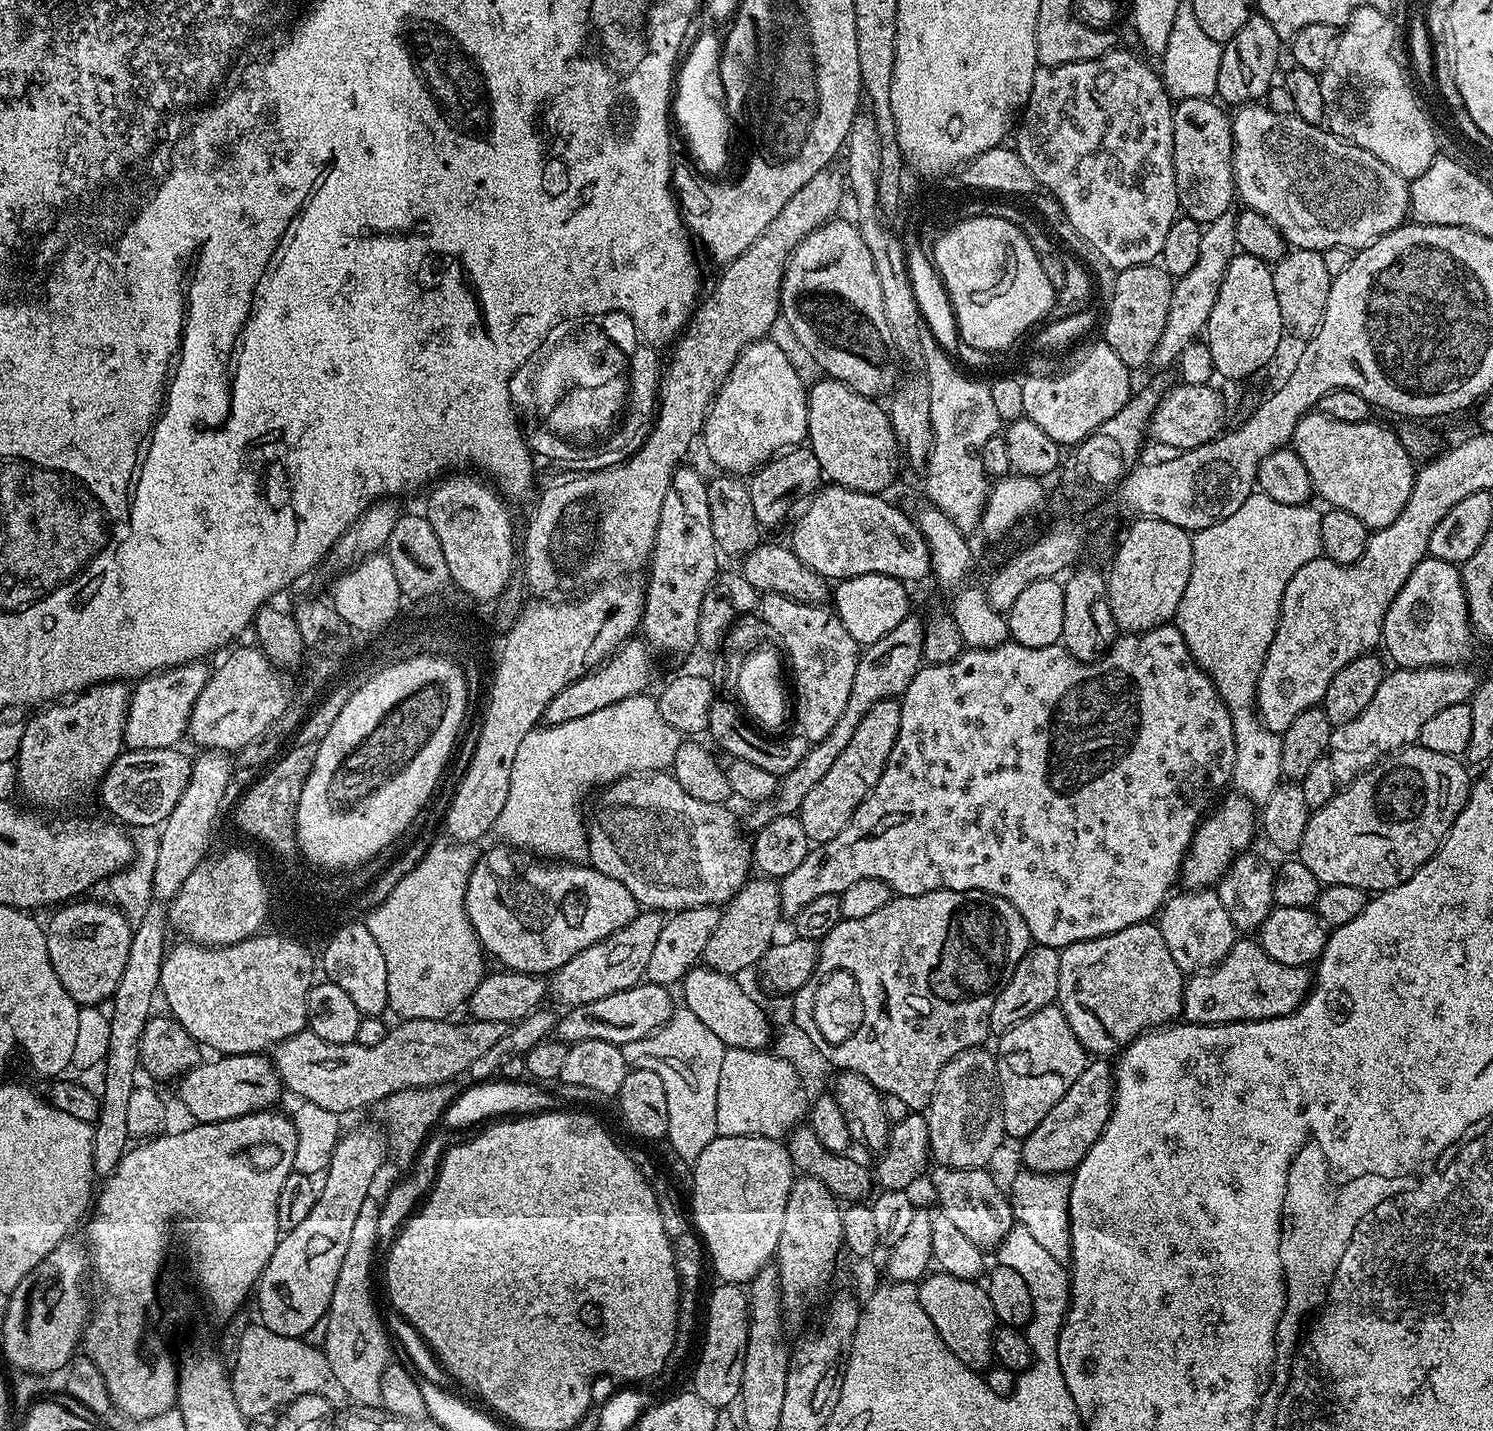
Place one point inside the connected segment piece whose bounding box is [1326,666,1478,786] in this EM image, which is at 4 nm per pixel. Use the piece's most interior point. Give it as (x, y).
(1407, 698)

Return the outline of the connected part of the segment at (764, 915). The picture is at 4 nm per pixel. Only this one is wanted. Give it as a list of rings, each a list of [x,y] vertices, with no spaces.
[[[752,878],[748,883],[744,884],[737,892],[734,893],[732,899],[723,905],[720,917],[718,918],[718,926],[714,930],[714,934],[710,934],[710,942],[706,942],[706,950],[702,957],[703,967],[713,968],[727,976],[736,976],[744,972],[748,967],[759,965],[760,959],[766,954],[766,950],[771,948],[777,939],[776,927],[782,921],[782,913],[780,911],[780,885],[772,878]]]

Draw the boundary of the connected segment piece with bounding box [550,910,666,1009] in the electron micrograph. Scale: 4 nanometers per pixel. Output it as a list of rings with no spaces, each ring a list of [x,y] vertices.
[[[640,910],[636,917],[622,930],[602,938],[602,942],[594,942],[594,946],[586,946],[570,962],[566,962],[550,976],[550,996],[569,1009],[580,1004],[596,1002],[619,991],[630,990],[641,983],[648,975],[650,953],[658,943],[658,934],[662,934],[665,913],[659,910]]]

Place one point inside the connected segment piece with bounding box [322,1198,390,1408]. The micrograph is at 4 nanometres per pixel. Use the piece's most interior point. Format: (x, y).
(357, 1344)

